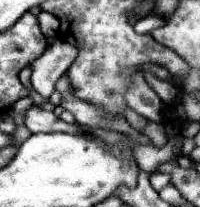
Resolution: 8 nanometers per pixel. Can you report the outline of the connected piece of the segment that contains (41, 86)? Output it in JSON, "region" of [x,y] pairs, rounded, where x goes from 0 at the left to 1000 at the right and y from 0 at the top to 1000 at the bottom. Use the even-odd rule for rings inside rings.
{"region":[[[280,188],[220,266],[160,304],[160,420],[220,478],[280,440],[280,391],[330,353],[360,285],[380,275],[380,227]]]}

